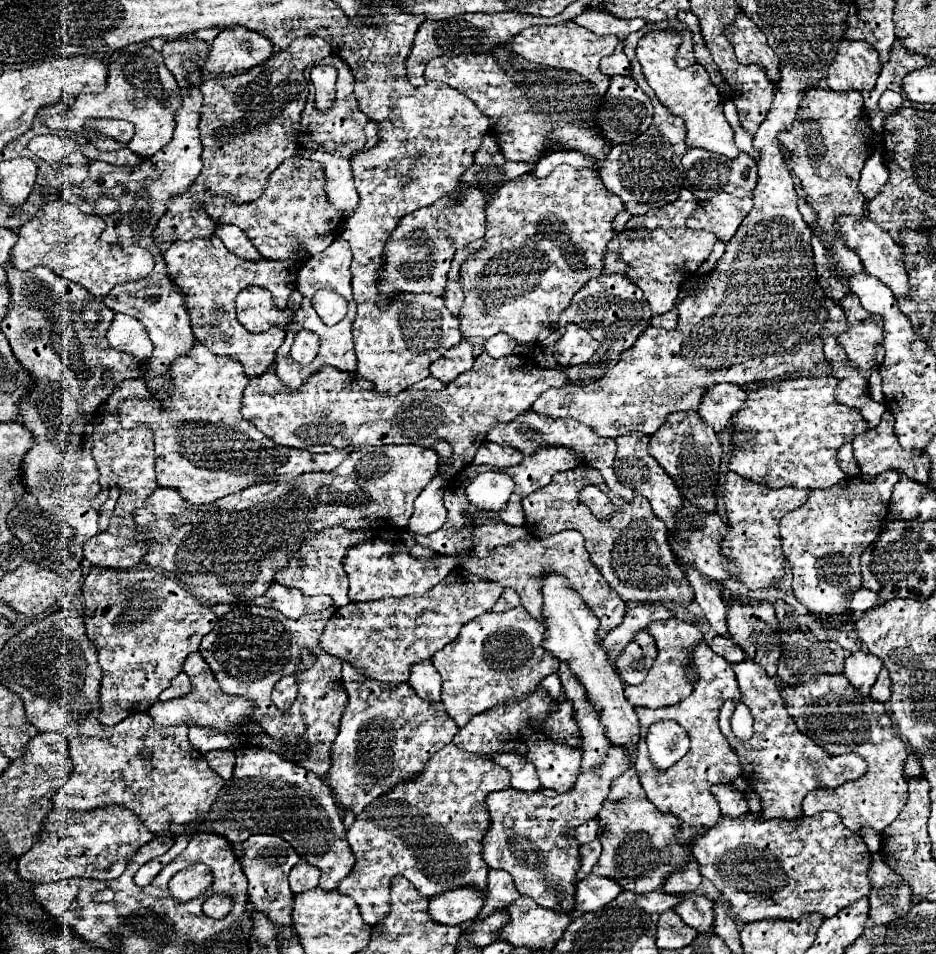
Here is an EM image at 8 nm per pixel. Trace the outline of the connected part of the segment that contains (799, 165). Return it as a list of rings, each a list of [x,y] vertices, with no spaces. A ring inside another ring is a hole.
[[[808,89],[802,109],[798,111],[798,119],[794,121],[790,131],[780,133],[780,143],[788,151],[788,165],[792,173],[800,179],[802,189],[808,193],[806,201],[816,211],[816,227],[824,231],[822,237],[816,235],[816,227],[812,229],[812,261],[816,263],[816,271],[820,271],[820,283],[824,285],[826,295],[832,301],[844,299],[850,295],[848,279],[842,273],[856,275],[856,271],[864,271],[860,257],[848,249],[840,229],[836,229],[836,219],[842,215],[854,215],[856,219],[864,219],[866,199],[858,191],[858,179],[862,165],[874,153],[872,147],[872,129],[868,125],[868,113],[864,111],[864,101],[858,91],[836,93],[822,89]],[[832,263],[836,263],[838,271],[832,271]]]

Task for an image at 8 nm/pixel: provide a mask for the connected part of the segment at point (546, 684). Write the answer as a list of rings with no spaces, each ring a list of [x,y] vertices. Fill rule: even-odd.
[[[552,673],[552,675],[548,675],[548,677],[544,677],[542,679],[542,683],[540,683],[552,697],[554,697],[554,701],[557,701],[562,693],[563,687],[560,680],[560,675],[558,673]]]

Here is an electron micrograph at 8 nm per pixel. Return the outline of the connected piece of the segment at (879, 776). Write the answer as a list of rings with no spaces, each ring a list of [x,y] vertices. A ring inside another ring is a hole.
[[[818,675],[808,683],[786,687],[782,695],[786,699],[788,713],[796,719],[802,733],[832,755],[856,753],[868,765],[868,771],[858,781],[848,781],[836,789],[816,789],[808,793],[802,803],[804,815],[834,811],[842,817],[844,827],[858,835],[862,827],[882,833],[908,801],[908,785],[904,779],[904,761],[908,759],[908,749],[892,729],[886,707],[872,701],[872,697],[860,695],[844,675]],[[844,699],[856,699],[856,703],[844,703]]]

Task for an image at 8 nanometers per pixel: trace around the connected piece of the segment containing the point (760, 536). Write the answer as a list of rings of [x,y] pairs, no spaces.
[[[736,473],[726,475],[724,503],[728,511],[730,533],[722,541],[722,555],[726,555],[732,561],[732,565],[728,567],[730,573],[738,581],[742,581],[748,589],[774,585],[784,575],[786,559],[780,547],[778,521],[782,519],[784,513],[798,509],[806,501],[808,493],[810,493],[808,489],[796,489],[796,487],[772,489],[762,483],[752,483],[750,479],[744,479]]]

